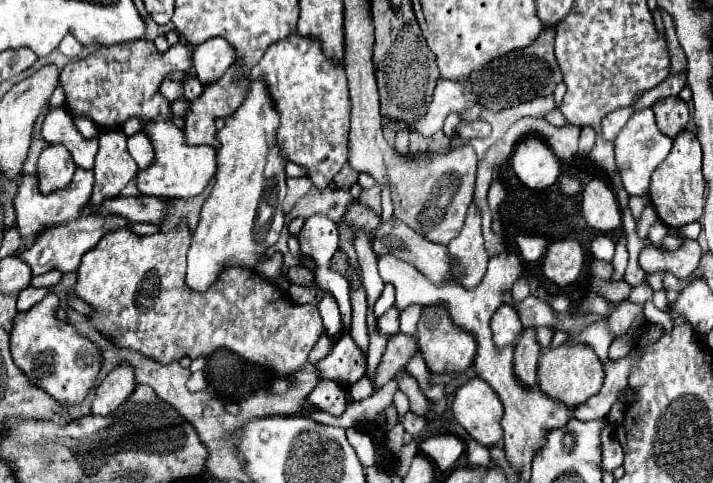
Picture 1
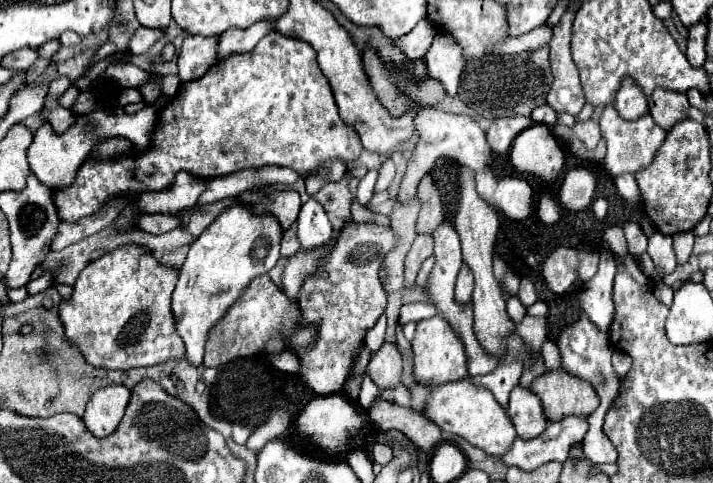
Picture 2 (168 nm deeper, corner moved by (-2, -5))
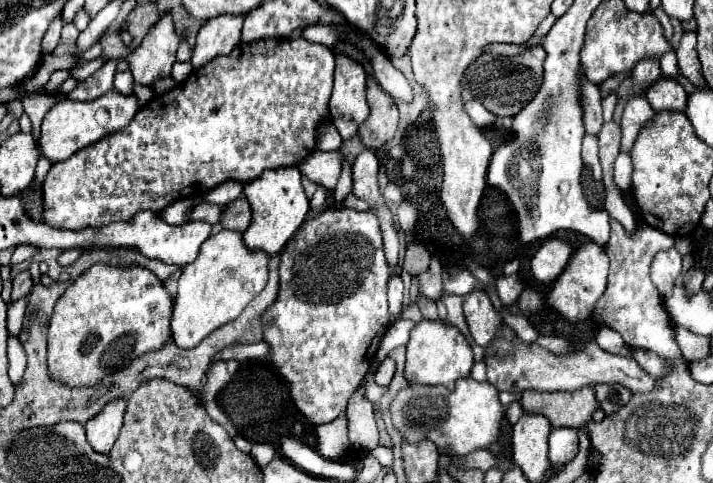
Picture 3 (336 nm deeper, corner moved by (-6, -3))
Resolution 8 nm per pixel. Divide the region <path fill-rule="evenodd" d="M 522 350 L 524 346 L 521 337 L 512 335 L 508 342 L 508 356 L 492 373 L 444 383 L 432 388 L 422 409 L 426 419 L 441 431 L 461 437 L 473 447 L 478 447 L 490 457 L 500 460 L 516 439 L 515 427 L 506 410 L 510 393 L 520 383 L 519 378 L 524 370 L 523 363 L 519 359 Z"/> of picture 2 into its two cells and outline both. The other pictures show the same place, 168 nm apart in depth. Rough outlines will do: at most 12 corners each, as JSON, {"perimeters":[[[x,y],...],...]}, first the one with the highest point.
{"perimeters":[[[519,335],[510,336],[508,356],[487,375],[469,377],[486,387],[505,410],[519,384],[524,350]],[[470,378],[432,388],[422,409],[441,431],[500,460],[508,414]]]}

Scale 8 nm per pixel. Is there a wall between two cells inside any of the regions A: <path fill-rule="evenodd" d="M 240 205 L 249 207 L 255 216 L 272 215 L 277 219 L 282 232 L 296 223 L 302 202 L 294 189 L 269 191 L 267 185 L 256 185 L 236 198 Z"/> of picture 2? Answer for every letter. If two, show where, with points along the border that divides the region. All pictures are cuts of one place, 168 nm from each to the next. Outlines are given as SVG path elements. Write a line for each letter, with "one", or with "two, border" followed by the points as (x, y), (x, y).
A: one

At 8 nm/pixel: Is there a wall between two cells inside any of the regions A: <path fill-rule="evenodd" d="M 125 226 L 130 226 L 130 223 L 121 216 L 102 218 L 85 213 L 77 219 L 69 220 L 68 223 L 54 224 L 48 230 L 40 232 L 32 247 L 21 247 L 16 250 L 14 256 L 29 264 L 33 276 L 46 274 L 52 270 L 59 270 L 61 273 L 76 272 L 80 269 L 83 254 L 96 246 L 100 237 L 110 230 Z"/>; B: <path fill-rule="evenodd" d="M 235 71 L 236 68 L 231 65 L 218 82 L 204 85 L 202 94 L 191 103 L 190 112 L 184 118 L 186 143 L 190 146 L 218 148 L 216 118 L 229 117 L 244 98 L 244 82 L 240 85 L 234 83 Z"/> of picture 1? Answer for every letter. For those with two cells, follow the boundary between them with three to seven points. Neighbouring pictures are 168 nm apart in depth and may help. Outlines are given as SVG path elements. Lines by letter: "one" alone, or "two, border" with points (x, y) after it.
A: one
B: one

